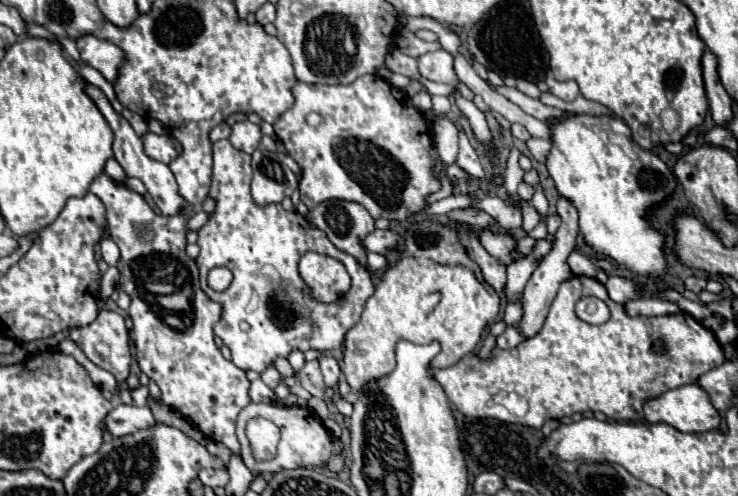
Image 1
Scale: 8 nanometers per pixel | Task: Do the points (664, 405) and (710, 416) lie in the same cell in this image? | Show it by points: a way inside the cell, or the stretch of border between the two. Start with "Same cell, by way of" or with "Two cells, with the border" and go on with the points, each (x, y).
Same cell, by way of (688, 412)

